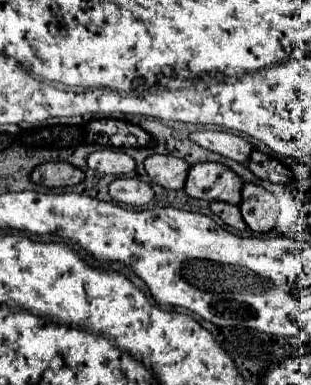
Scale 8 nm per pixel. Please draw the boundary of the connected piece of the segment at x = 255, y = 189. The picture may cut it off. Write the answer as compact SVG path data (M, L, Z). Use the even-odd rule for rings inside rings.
M244 183L240 211L242 211L242 217L244 217L246 225L252 231L268 233L276 225L278 201L264 187L254 185L254 183Z

